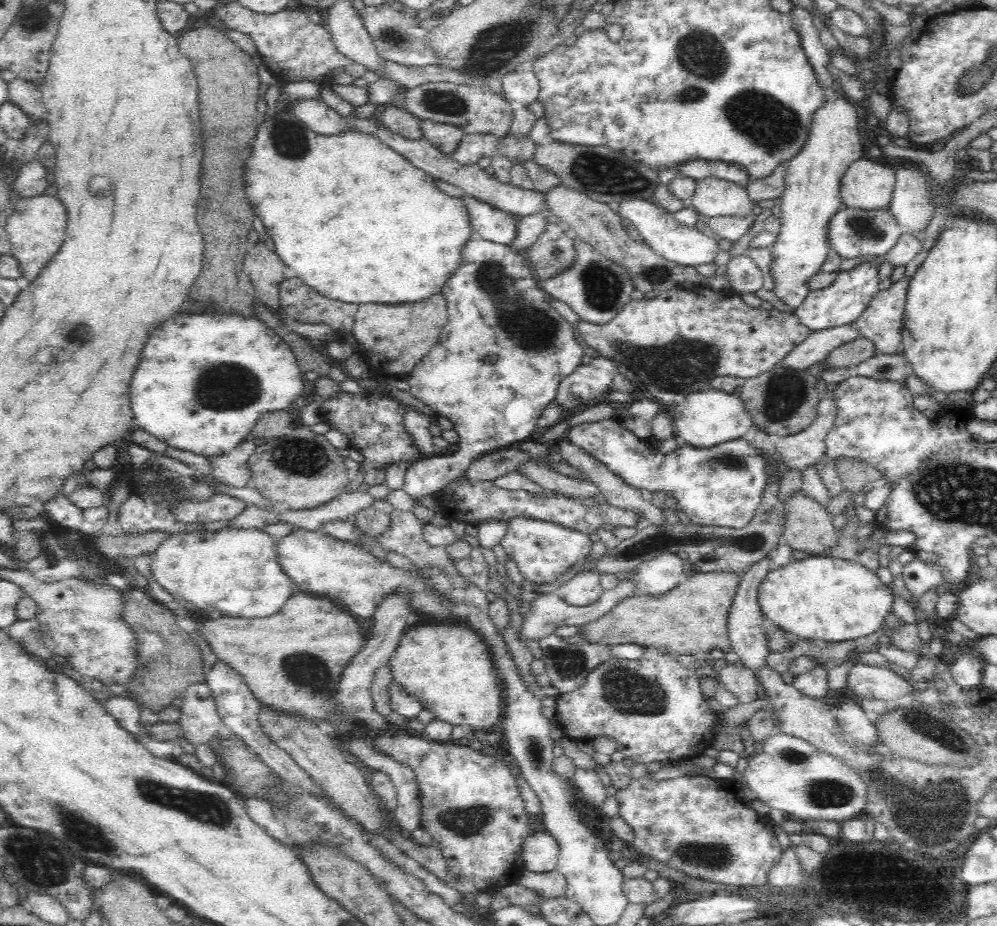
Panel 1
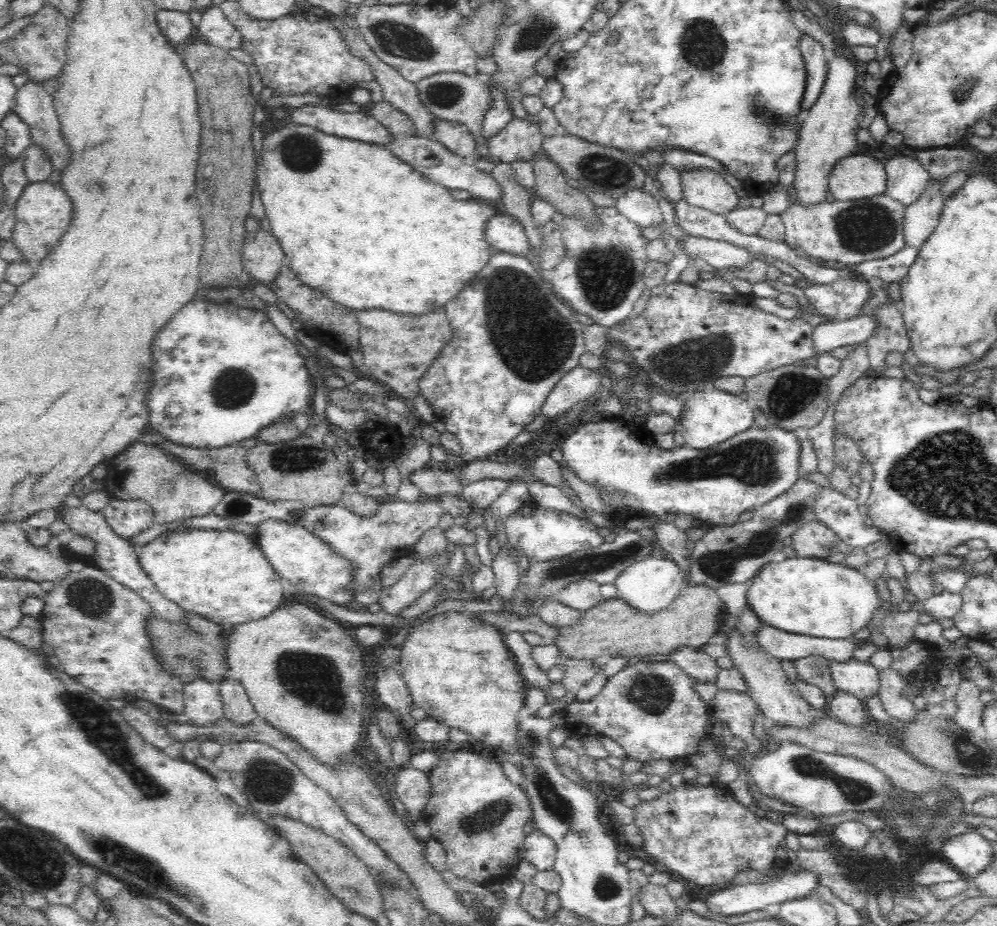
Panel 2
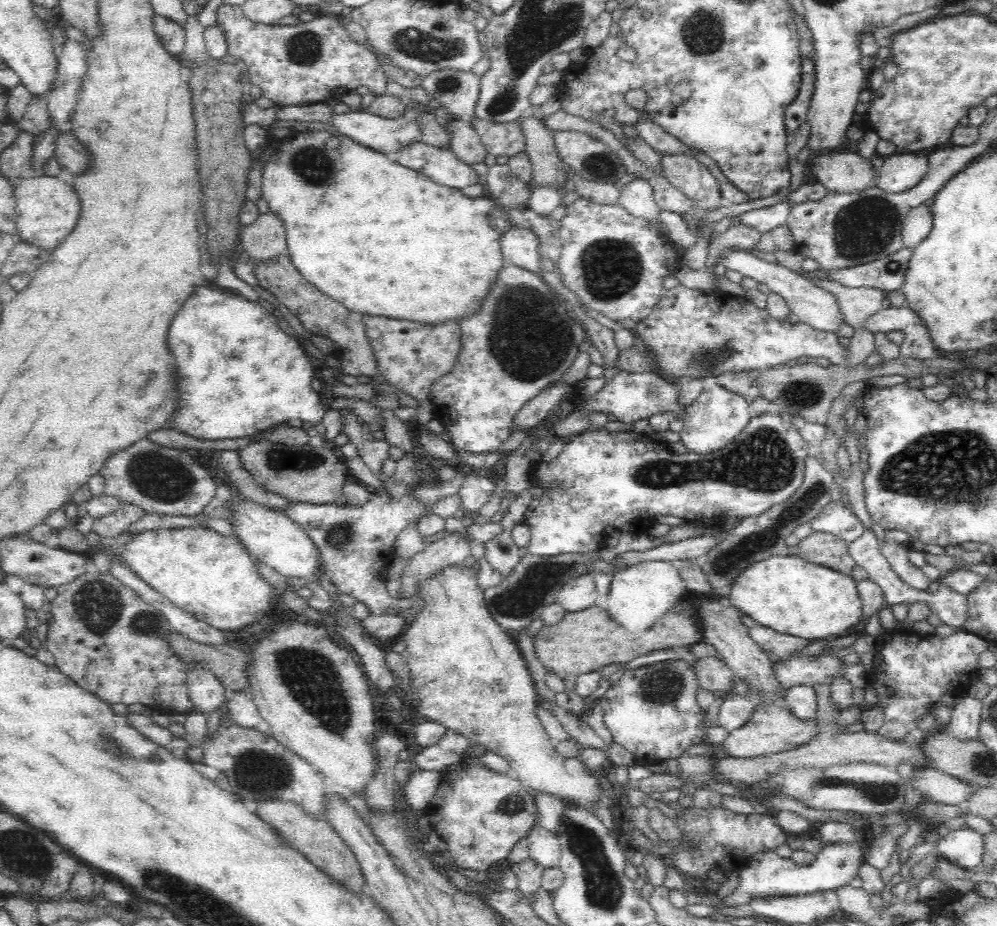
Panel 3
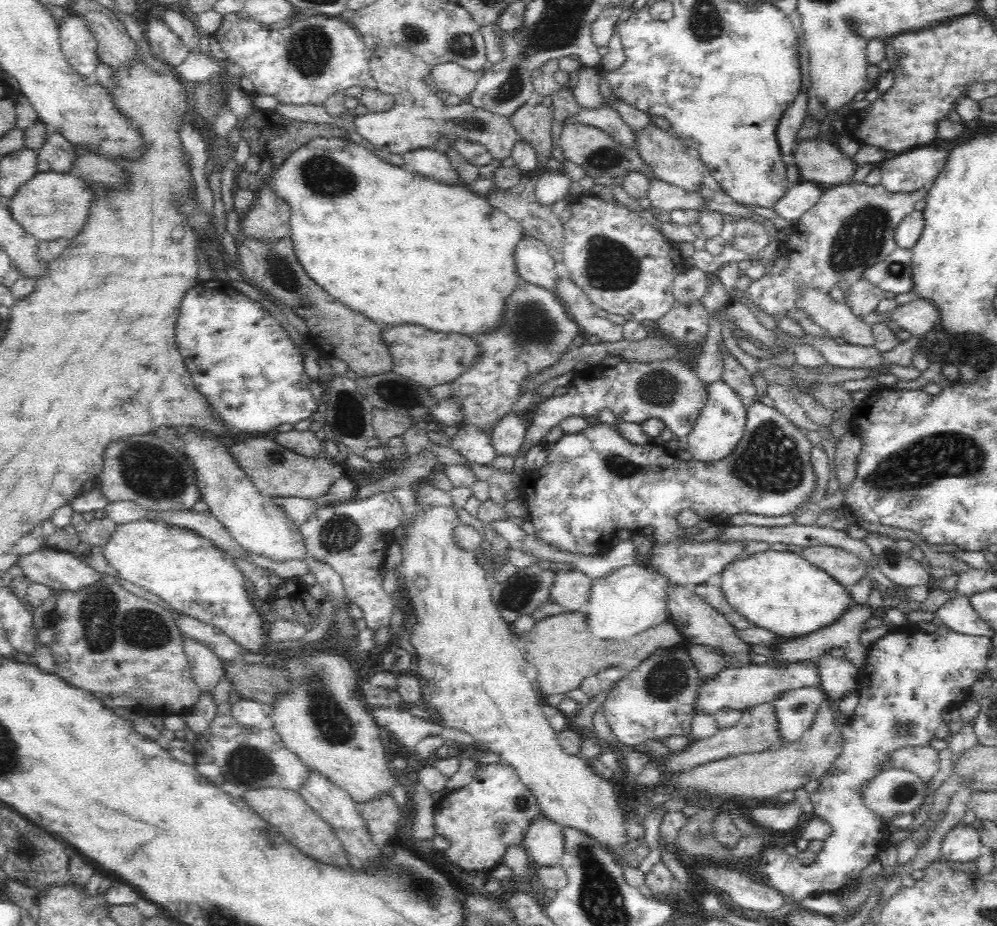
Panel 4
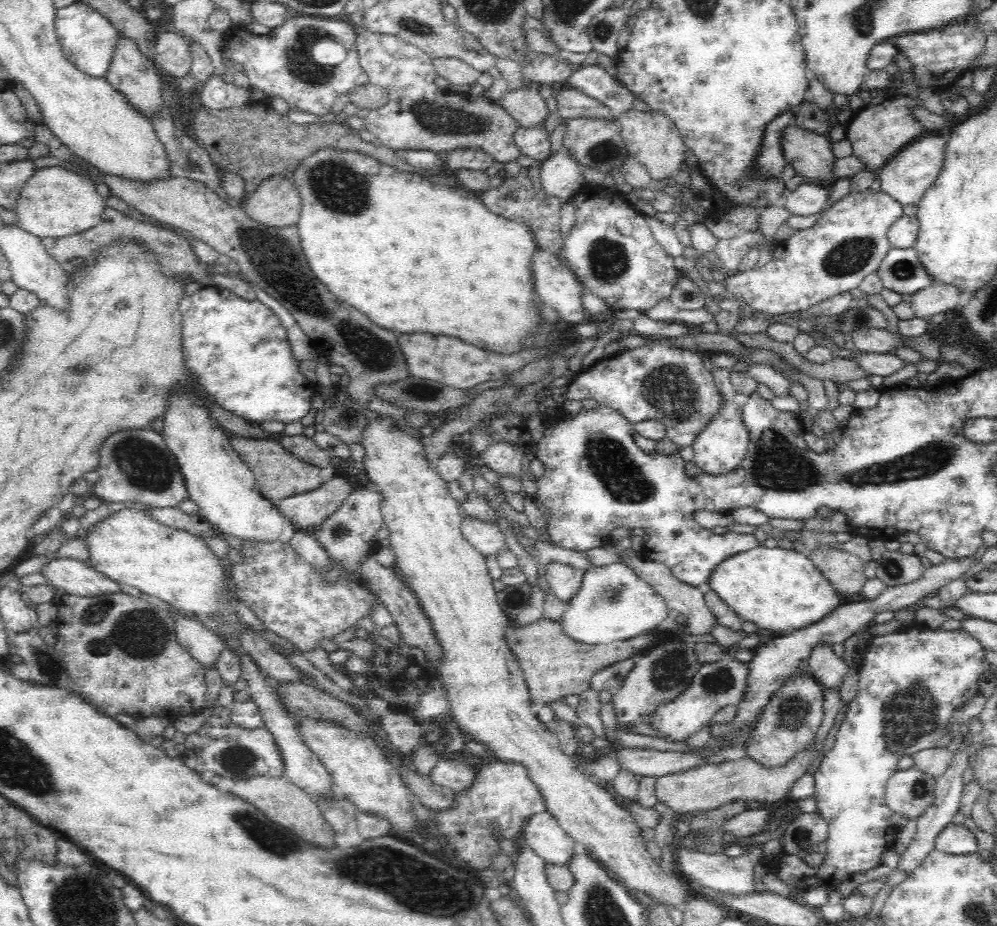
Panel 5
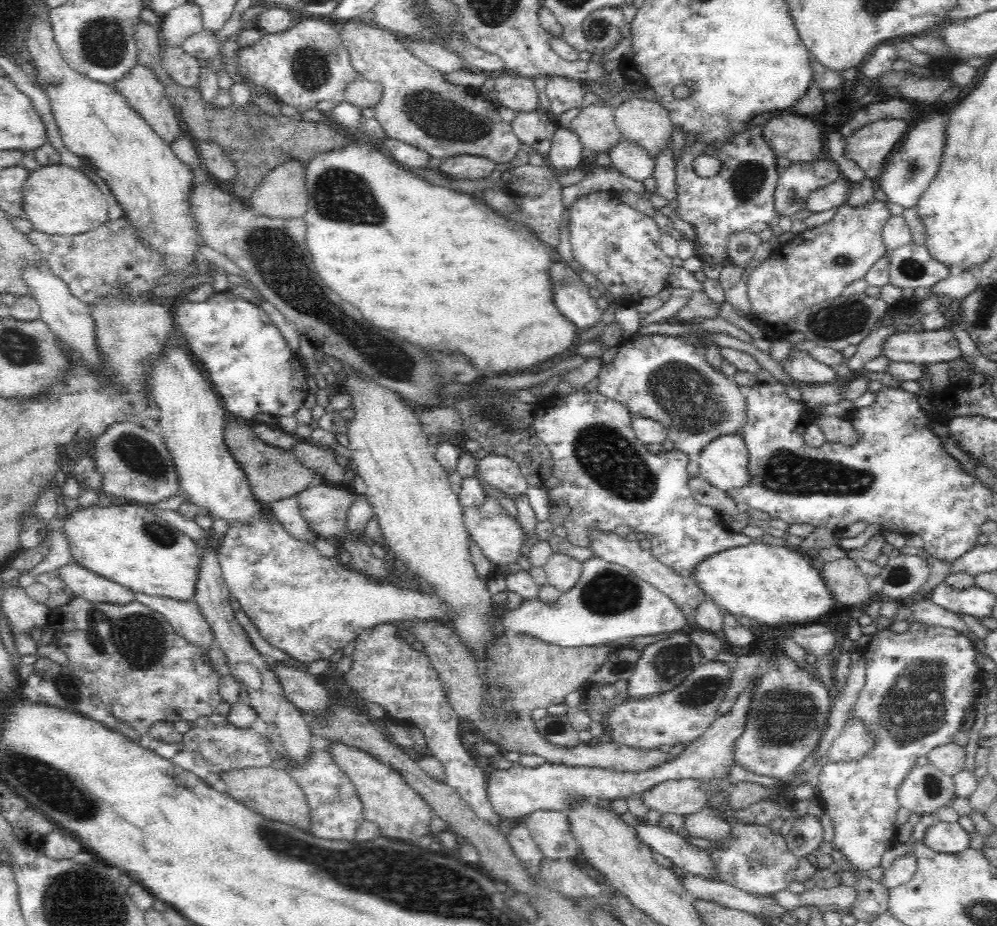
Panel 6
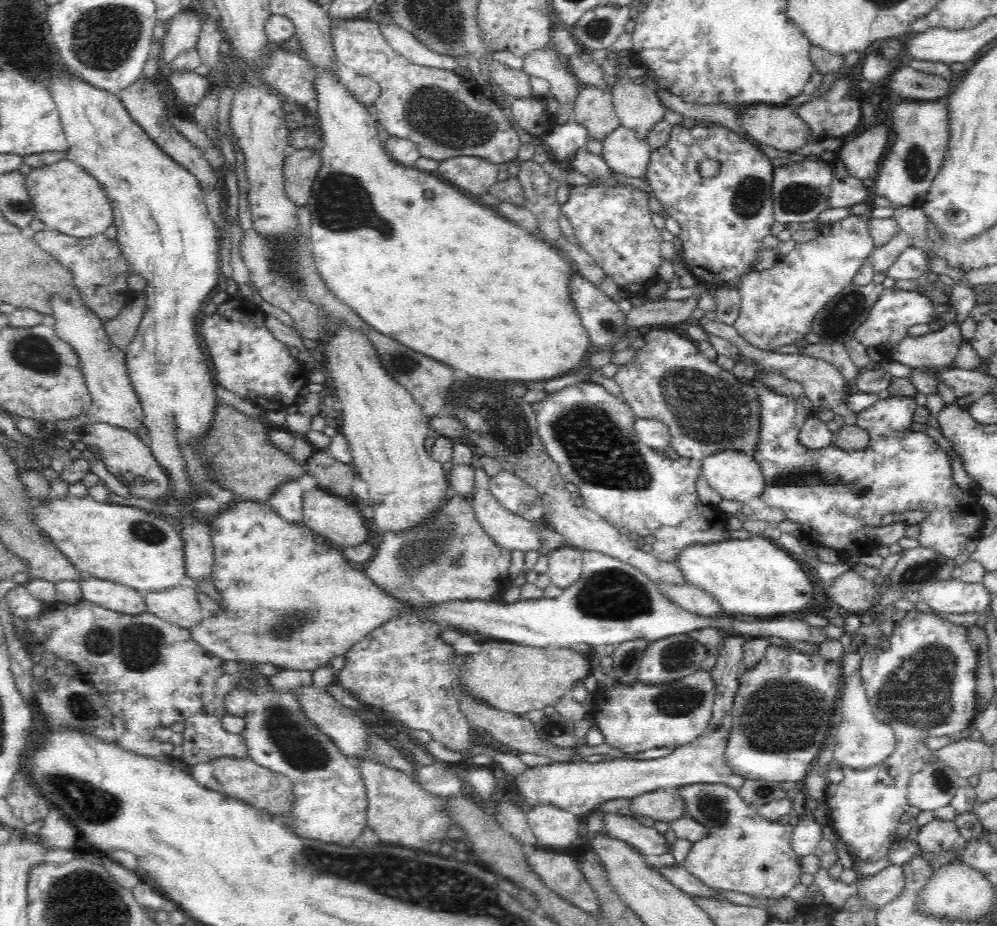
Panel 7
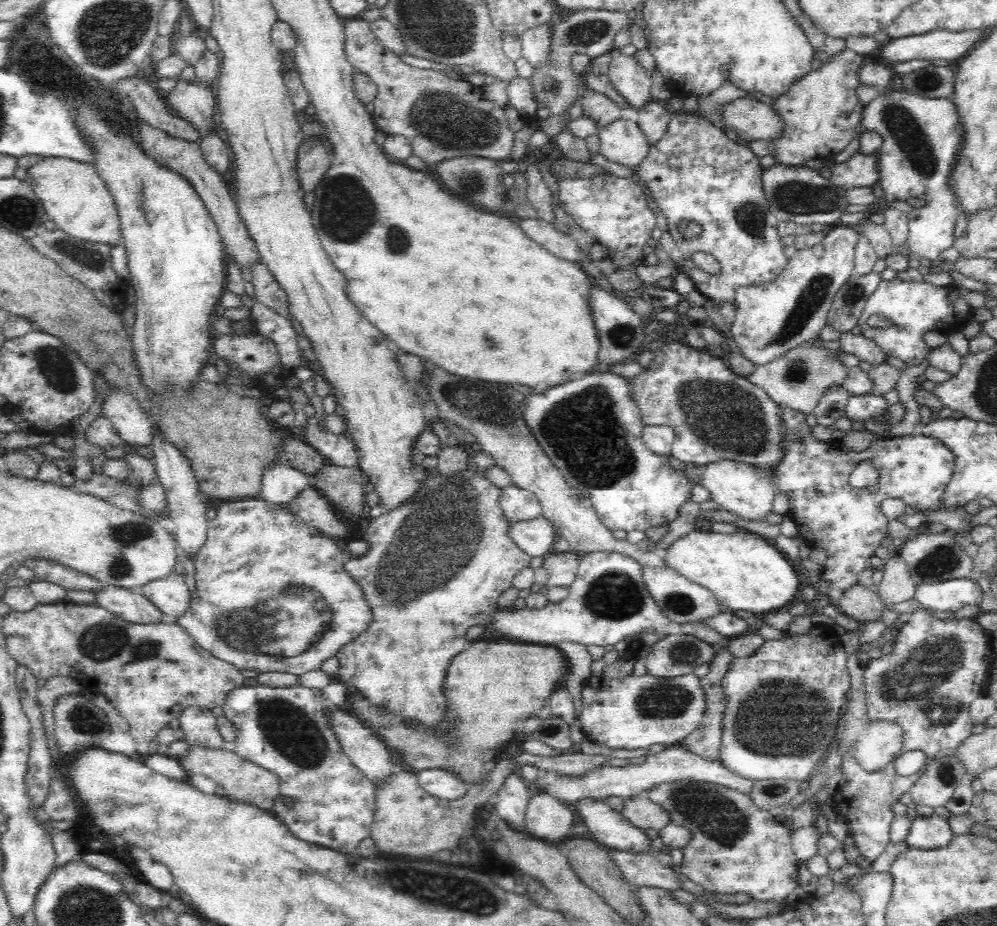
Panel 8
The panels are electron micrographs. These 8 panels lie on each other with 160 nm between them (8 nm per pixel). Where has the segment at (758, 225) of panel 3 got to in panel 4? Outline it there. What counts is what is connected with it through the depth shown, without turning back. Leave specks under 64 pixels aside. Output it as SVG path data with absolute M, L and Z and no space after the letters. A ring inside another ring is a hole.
M799 181L772 206L773 213L784 220L796 221L816 204L821 193L822 190L818 188L817 183Z

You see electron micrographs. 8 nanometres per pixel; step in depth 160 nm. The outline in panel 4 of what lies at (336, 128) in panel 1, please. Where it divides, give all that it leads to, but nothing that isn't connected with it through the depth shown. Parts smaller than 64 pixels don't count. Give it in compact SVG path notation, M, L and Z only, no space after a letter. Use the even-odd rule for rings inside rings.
M377 46L371 54L369 67L377 82L377 89L395 100L390 110L367 112L364 116L354 114L354 130L375 149L401 156L410 150L431 147L440 135L446 135L451 142L463 137L478 142L487 148L492 158L502 161L510 156L519 141L517 131L508 117L478 109L469 102L446 107L434 88L424 83L424 77L431 74L431 68L402 47Z

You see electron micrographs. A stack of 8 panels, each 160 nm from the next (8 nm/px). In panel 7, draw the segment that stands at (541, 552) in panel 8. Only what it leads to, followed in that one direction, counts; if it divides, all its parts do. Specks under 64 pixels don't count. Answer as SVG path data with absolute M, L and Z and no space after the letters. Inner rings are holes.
M477 464L474 466L474 470L475 496L472 498L472 513L474 513L474 519L478 521L478 525L482 526L486 535L494 541L494 545L500 548L500 551L506 551L510 554L514 550L521 550L522 552L535 550L538 553L542 551L543 545L540 544L538 539L538 530L532 525L532 522L504 508L501 502L490 492L488 486L489 475L486 471Z

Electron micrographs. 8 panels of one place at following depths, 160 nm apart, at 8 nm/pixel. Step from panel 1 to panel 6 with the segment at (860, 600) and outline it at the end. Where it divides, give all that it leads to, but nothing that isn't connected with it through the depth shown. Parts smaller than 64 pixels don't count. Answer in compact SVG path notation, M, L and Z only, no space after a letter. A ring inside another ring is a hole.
M748 543L746 546L730 547L730 550L718 551L703 560L695 570L694 579L704 591L713 599L720 610L728 611L735 618L746 617L753 622L768 624L768 626L786 626L786 624L808 624L830 612L837 606L829 587L826 586L810 557L800 548L768 545L767 543Z

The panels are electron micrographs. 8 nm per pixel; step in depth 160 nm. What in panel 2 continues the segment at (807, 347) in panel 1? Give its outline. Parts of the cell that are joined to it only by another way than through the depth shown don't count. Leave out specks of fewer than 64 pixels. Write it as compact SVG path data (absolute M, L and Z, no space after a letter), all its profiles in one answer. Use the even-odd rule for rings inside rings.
M864 314L850 320L816 326L813 331L813 358L831 354L836 348L863 345L874 330L874 317Z

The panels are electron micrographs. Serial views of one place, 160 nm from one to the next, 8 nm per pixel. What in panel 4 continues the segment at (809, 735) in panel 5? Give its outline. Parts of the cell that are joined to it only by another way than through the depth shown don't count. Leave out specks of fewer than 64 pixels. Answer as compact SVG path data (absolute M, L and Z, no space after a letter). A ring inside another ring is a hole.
M798 687L773 700L779 720L779 736L785 743L798 740L812 726L818 706L826 699L818 687Z

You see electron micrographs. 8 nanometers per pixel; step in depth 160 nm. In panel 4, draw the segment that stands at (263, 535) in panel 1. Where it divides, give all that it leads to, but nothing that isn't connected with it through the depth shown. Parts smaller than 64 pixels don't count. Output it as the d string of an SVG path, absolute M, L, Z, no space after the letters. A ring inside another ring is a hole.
M129 522L117 525L111 539L103 546L103 551L108 564L118 571L120 578L156 594L166 604L170 604L172 609L215 626L247 651L264 651L267 623L250 600L251 594L254 593L252 585L236 566L236 558L214 546L213 542L200 536L198 532L164 522Z

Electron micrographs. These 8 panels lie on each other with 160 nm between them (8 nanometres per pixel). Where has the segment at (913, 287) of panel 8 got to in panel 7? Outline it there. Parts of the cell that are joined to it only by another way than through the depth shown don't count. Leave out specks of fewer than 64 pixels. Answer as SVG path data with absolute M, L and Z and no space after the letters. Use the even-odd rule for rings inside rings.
M894 287L893 289L884 288L878 302L870 310L866 322L855 332L854 339L866 347L876 347L886 345L888 352L892 351L898 342L901 342L908 335L912 326L927 324L937 318L929 297L920 295L916 290L904 291Z

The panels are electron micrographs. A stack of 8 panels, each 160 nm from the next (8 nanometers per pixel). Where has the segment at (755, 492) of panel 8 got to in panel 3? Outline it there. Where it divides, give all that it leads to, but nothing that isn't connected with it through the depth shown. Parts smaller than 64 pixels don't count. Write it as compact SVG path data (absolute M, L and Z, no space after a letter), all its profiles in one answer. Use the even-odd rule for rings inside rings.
M714 386L708 391L703 391L690 406L685 408L682 415L683 426L679 432L680 440L688 452L708 454L732 442L746 428L751 417L746 398L733 394L722 386Z

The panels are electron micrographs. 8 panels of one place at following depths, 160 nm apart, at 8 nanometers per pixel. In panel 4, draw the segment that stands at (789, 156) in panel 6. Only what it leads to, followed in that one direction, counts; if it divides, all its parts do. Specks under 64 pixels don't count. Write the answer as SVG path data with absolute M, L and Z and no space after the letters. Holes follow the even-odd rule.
M815 138L802 141L794 150L792 158L801 181L830 187L854 182L858 162L842 153L841 147Z

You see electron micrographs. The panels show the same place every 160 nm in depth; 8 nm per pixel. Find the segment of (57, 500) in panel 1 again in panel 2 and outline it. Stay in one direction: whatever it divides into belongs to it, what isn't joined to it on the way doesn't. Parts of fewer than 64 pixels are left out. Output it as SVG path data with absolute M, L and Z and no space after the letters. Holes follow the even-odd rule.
M65 504L59 507L59 518L68 526L65 531L58 535L59 542L67 545L76 535L88 537L93 540L96 545L94 560L96 560L97 568L109 574L116 582L123 584L126 588L137 592L150 606L157 609L157 618L162 618L170 622L182 622L185 620L185 612L176 603L168 600L149 579L144 572L139 561L139 553L136 547L132 546L125 538L118 536L109 525L109 522L103 515L103 511L94 512L89 508L71 507Z

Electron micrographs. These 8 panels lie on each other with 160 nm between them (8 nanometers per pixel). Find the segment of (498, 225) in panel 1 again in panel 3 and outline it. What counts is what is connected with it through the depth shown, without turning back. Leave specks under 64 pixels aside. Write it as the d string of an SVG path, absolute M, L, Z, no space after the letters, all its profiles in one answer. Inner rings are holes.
M511 225L500 238L502 265L514 264L536 273L538 271L538 250L536 236L528 228Z

